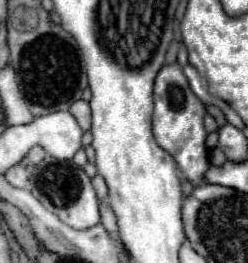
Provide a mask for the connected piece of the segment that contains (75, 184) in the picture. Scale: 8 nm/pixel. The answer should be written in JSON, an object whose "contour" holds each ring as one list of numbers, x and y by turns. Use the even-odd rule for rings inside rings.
{"contour":[[44,157,40,165,36,165,32,173,32,195,54,215,60,217,72,229,88,229,100,221,98,213,98,197,90,183,90,177,72,161,58,161,54,157]]}

